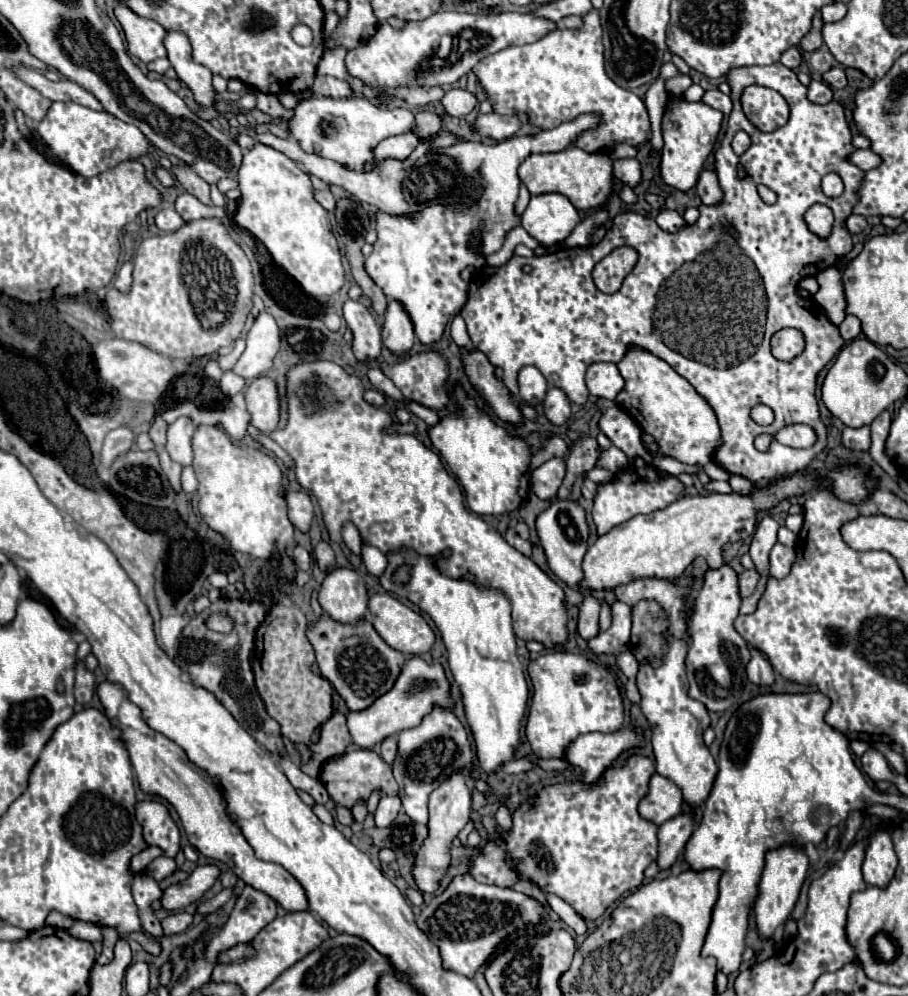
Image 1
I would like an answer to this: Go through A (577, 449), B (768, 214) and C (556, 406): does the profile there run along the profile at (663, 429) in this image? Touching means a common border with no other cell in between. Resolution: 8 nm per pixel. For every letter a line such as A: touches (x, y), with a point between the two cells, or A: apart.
A: apart
B: touches (687, 381)
C: apart

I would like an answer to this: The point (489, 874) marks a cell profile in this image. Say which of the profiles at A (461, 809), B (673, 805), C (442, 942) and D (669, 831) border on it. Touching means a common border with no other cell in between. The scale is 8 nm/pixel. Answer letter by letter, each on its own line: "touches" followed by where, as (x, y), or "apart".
A: apart
B: touches (640, 801)
C: touches (486, 883)
D: touches (657, 843)

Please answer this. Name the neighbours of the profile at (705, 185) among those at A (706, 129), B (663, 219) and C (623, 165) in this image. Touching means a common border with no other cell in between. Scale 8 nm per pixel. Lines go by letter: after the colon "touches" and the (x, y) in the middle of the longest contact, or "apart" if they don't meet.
A: touches (699, 176)
B: apart
C: apart

